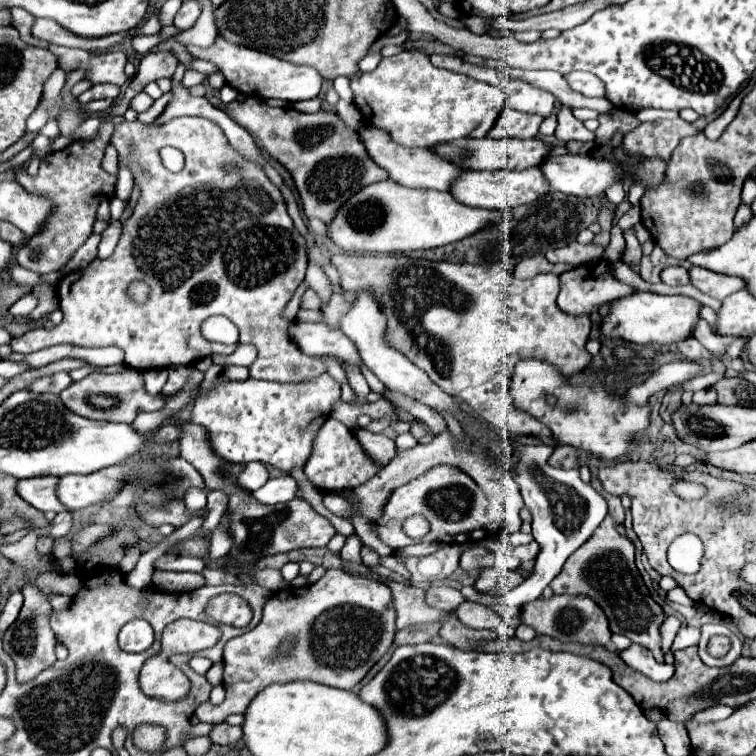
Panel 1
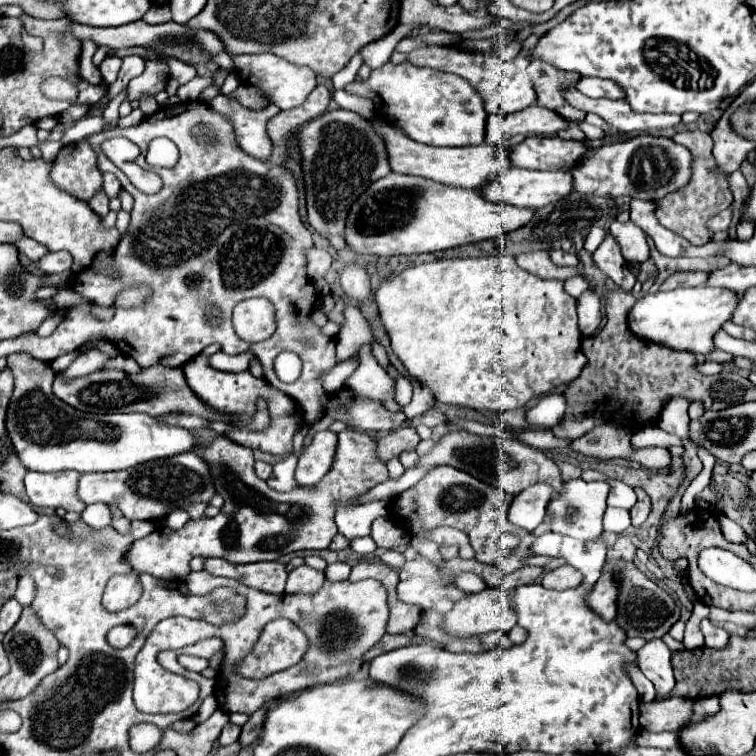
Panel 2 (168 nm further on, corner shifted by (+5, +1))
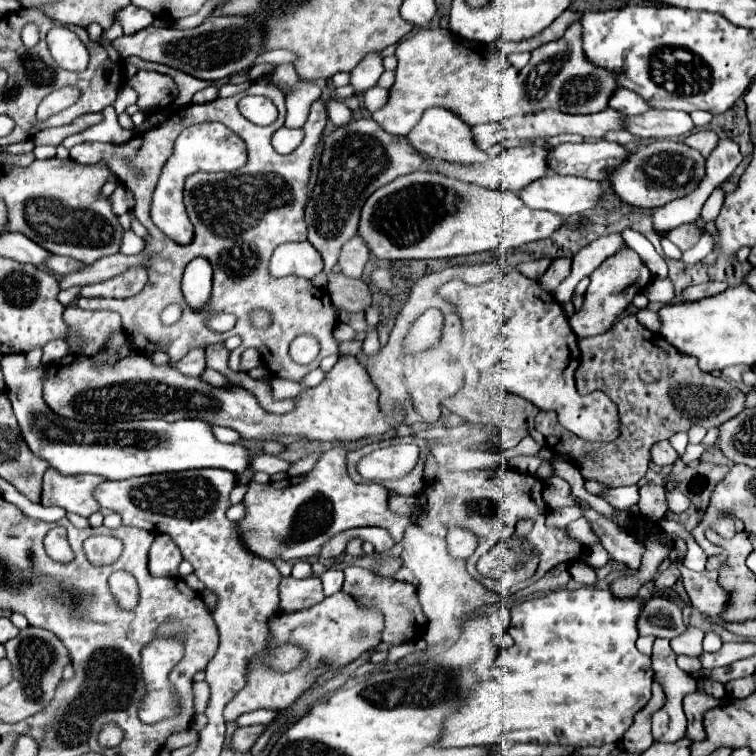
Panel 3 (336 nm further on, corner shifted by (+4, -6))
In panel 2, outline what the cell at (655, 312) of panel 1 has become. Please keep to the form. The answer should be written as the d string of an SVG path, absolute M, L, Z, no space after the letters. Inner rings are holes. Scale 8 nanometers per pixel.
M693 287L693 289L645 293L645 297L637 299L633 309L629 311L627 325L631 333L635 333L643 341L659 343L669 349L705 355L715 349L713 335L721 329L721 325L727 319L731 319L735 305L737 305L735 293L717 287Z

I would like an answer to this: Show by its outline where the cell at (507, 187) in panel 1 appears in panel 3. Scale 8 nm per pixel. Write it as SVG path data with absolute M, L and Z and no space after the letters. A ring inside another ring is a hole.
M548 174L542 180L528 184L520 192L520 200L534 210L548 210L560 216L570 216L594 208L604 190L600 182L580 176Z

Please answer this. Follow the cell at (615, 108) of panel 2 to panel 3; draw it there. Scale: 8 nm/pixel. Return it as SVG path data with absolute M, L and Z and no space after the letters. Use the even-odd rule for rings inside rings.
M650 110L640 116L630 116L626 122L626 130L646 140L662 140L690 134L694 130L694 122L688 112Z

